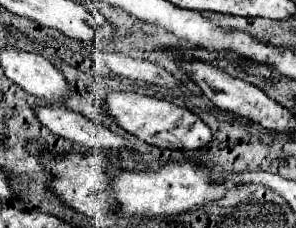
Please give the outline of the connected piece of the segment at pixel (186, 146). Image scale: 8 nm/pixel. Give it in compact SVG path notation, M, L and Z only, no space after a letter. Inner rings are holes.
M114 92L106 98L106 104L108 104L108 114L114 116L126 132L138 136L140 140L152 146L168 150L202 150L208 148L212 142L210 128L196 114L192 114L188 108L174 106L166 100L140 96L140 94Z

